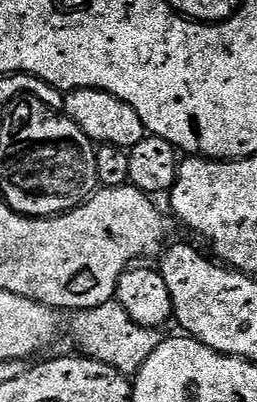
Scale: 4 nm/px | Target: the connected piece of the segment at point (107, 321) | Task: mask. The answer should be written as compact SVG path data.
M117 299L95 308L75 311L71 316L74 317L70 320L70 332L78 343L77 351L91 360L99 360L120 370L127 378L133 377L140 366L148 362L148 356L156 350L160 341L159 333L155 329L136 326L136 322L128 318L128 310L124 310Z

